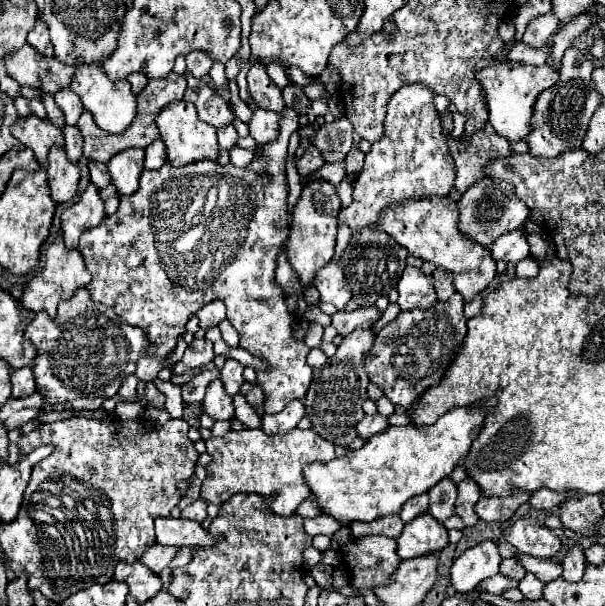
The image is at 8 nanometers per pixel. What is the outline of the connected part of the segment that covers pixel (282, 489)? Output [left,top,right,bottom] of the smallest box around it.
[201,429,335,517]

